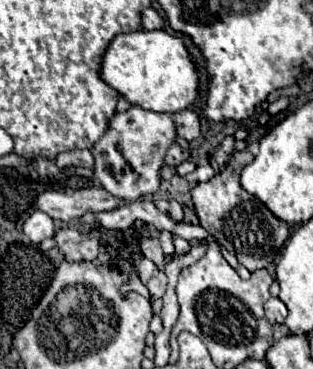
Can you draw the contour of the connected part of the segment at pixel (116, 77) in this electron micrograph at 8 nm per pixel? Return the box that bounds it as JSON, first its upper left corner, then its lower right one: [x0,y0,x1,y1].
[100,29,198,113]

